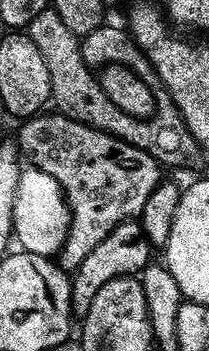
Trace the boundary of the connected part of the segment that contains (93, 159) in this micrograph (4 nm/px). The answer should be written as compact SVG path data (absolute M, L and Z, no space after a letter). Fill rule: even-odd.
M51 111L46 115L36 115L24 120L17 134L19 152L24 158L27 157L34 168L39 169L45 175L53 175L57 183L63 189L63 198L67 200L67 206L71 212L71 226L67 232L67 238L63 248L57 254L57 261L64 270L74 271L80 263L113 231L113 227L122 225L124 221L138 218L139 213L145 207L145 199L153 195L153 191L161 180L161 166L141 147L133 147L125 143L112 133L106 133L86 125L80 121L74 121L71 117L64 117L58 111Z

